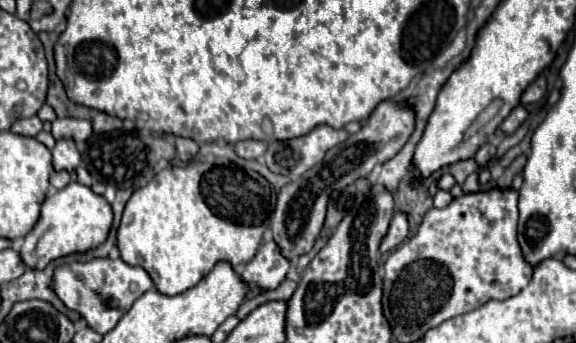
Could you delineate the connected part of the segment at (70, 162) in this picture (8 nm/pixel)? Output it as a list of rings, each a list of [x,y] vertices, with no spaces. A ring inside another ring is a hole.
[[[74,139],[56,141],[56,147],[52,149],[52,157],[54,157],[54,169],[56,171],[60,171],[60,169],[74,171],[80,165],[80,161],[82,161]]]

